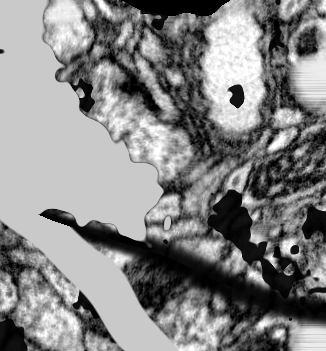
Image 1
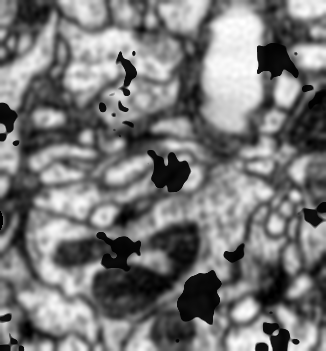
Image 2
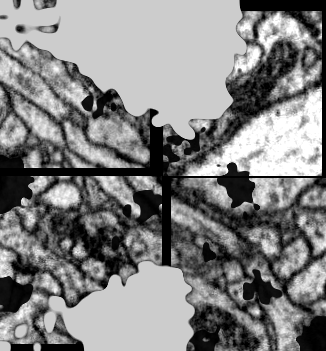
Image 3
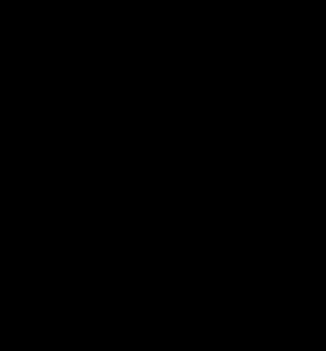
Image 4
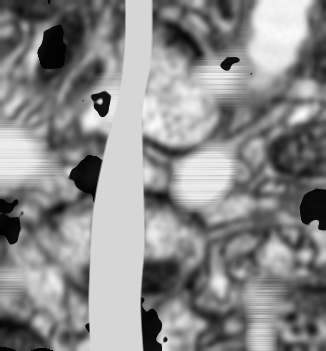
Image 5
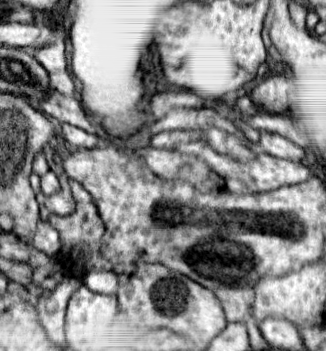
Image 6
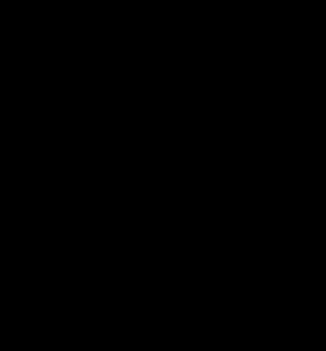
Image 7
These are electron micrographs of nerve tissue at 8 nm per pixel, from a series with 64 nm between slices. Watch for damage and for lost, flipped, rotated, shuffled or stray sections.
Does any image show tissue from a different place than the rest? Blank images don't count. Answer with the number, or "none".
3

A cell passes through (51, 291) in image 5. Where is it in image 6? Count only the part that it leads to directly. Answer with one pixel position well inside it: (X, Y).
(311, 298)

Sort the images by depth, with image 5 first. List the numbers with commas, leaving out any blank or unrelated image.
5, 1, 2, 6

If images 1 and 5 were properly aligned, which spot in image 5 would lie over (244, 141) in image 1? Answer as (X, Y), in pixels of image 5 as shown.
(265, 110)

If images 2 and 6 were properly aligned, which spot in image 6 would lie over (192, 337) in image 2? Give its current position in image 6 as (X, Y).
(152, 300)

